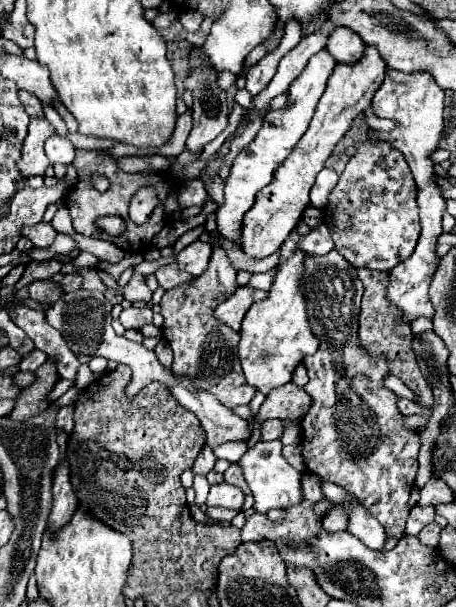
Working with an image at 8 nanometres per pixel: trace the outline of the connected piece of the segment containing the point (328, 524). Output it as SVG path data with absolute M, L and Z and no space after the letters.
M333 508L329 514L327 514L327 518L323 518L323 530L327 530L327 532L337 532L337 530L341 530L341 528L345 528L347 526L347 518L345 518L347 514L343 512L343 510L337 510L337 508Z

